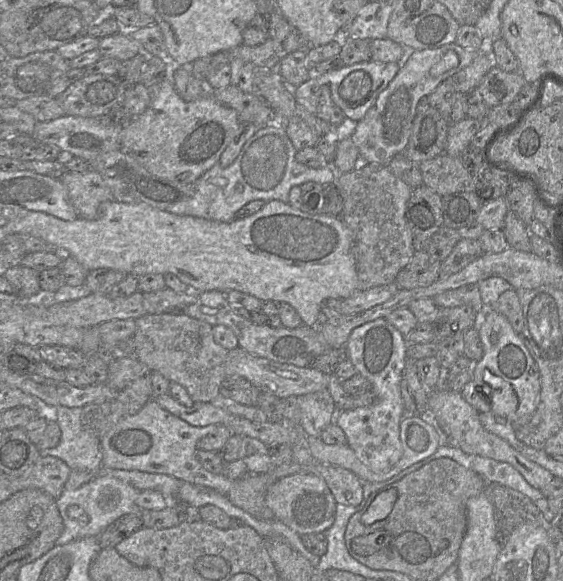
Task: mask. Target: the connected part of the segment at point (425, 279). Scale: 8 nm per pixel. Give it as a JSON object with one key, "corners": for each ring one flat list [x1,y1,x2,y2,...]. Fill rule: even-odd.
{"corners":[[425,250,415,251,409,263,396,275,394,283,398,290,429,286,439,279,440,264]]}

